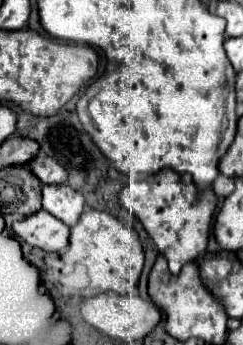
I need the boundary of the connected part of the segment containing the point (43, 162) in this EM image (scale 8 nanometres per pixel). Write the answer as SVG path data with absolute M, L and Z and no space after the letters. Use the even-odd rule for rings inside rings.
M37 155L33 161L29 161L29 169L45 185L67 181L67 171L57 161L53 161L51 157L45 157L45 155Z

